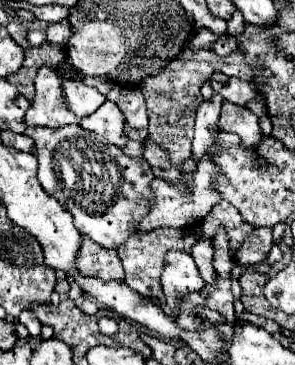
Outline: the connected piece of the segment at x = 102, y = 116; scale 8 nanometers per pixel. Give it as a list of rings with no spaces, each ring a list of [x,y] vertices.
[[[103,102],[103,106],[81,120],[81,126],[85,130],[91,130],[91,132],[97,132],[99,136],[103,136],[109,144],[115,144],[117,148],[123,148],[127,144],[127,136],[123,132],[125,128],[125,116],[123,112],[119,110],[119,106],[115,102]]]

